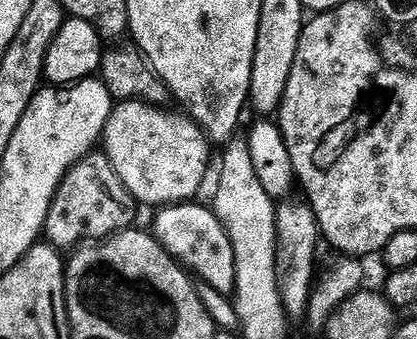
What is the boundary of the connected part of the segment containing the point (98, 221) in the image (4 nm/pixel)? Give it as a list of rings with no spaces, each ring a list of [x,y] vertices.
[[[89,153],[83,159],[78,160],[73,167],[68,168],[64,175],[64,180],[60,182],[60,188],[56,191],[56,196],[52,198],[52,209],[50,214],[54,217],[54,233],[57,237],[62,237],[68,243],[75,239],[84,239],[80,241],[99,241],[116,234],[117,231],[123,231],[131,228],[132,214],[138,210],[132,194],[124,188],[122,181],[110,165],[108,156],[103,153]]]

